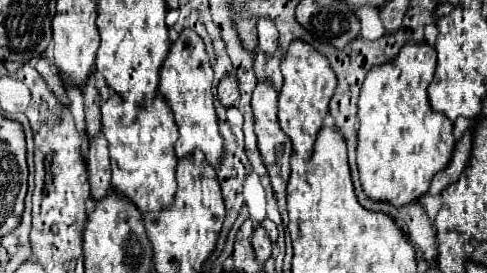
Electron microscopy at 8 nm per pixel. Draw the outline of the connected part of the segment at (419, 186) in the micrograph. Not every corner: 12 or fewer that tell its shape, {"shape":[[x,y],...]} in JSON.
{"shape":[[406,44],[358,98],[364,194],[424,196],[456,140],[426,88],[436,52]]}

